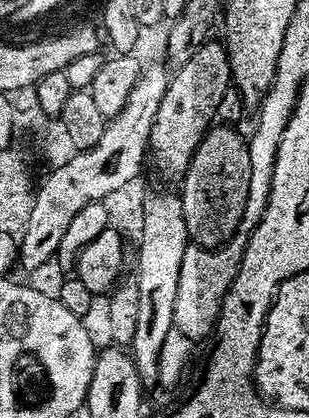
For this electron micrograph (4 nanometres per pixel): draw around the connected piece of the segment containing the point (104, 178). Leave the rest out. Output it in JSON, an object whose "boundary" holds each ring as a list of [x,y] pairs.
{"boundary":[[[160,66],[143,67],[136,86],[132,86],[132,94],[128,94],[128,102],[124,102],[124,110],[120,110],[120,114],[109,117],[105,121],[105,128],[99,141],[90,149],[75,151],[64,166],[51,167],[47,171],[48,174],[43,178],[42,185],[38,184],[34,192],[32,212],[16,244],[16,264],[19,269],[22,267],[26,272],[34,272],[37,268],[44,267],[46,263],[50,264],[55,259],[57,247],[60,246],[65,230],[71,225],[72,218],[84,209],[84,206],[103,201],[112,190],[117,190],[124,182],[140,176],[142,162],[143,160],[145,162],[150,146],[152,122],[156,122],[156,110],[160,110],[160,98],[164,98],[164,90],[169,84],[168,74],[162,69],[163,67]]]}

